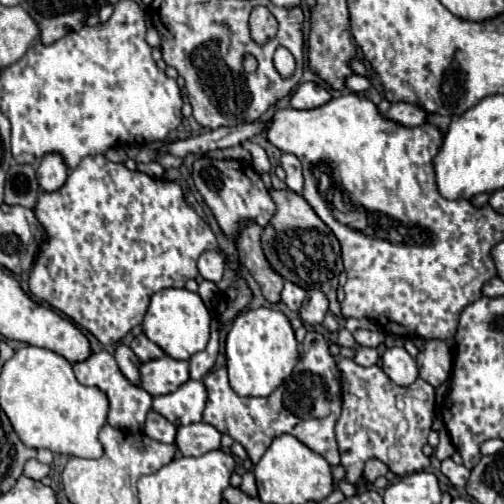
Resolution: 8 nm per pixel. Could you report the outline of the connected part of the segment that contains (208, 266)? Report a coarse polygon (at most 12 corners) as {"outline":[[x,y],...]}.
{"outline":[[218,251],[198,259],[206,281],[218,283],[224,275],[224,259]]}

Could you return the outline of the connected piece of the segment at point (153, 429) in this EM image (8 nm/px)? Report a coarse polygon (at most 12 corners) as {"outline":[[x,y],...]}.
{"outline":[[156,411],[144,433],[160,443],[176,441],[176,427]]}

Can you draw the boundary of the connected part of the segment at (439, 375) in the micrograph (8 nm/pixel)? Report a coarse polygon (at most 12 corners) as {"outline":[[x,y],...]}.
{"outline":[[426,339],[420,377],[438,389],[452,371],[446,341]]}

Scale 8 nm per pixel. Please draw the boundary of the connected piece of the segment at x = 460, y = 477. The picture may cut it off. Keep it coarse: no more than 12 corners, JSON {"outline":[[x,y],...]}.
{"outline":[[452,458],[441,462],[441,472],[452,485],[464,487],[470,470],[454,463]]}

